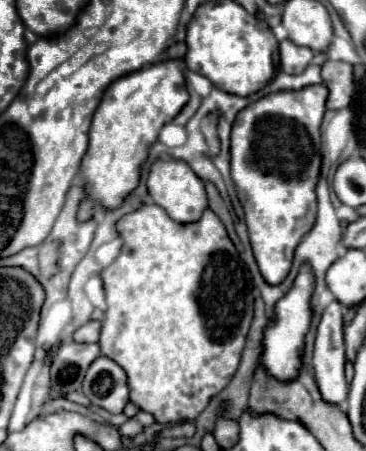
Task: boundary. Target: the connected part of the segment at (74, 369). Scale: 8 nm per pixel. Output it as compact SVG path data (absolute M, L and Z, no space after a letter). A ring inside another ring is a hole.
M65 341L53 359L55 363L51 363L51 389L61 395L79 391L85 371L95 357L99 357L97 343Z

